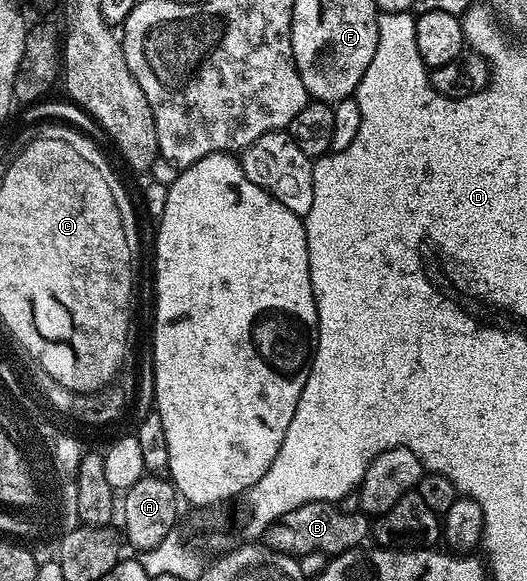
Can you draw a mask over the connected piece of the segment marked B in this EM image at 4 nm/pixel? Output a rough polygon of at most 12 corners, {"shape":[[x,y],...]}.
{"shape":[[303,504],[265,529],[280,554],[336,556],[370,537],[370,519]]}

